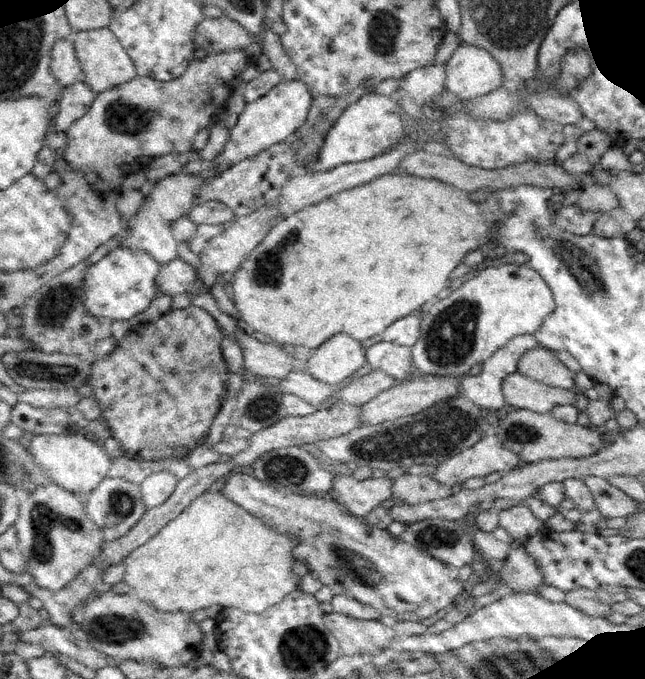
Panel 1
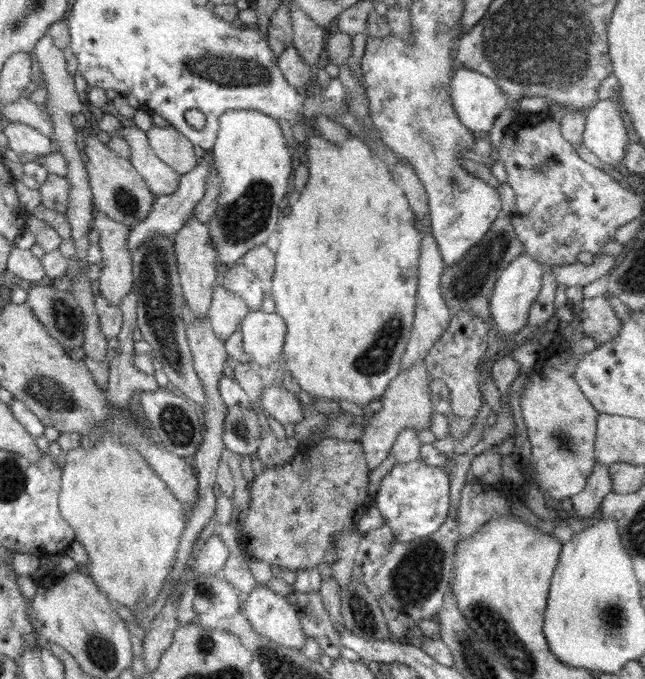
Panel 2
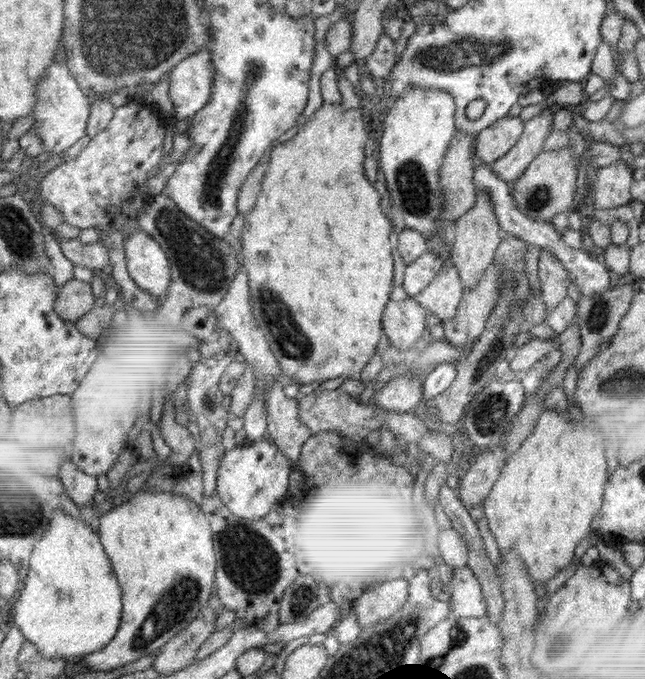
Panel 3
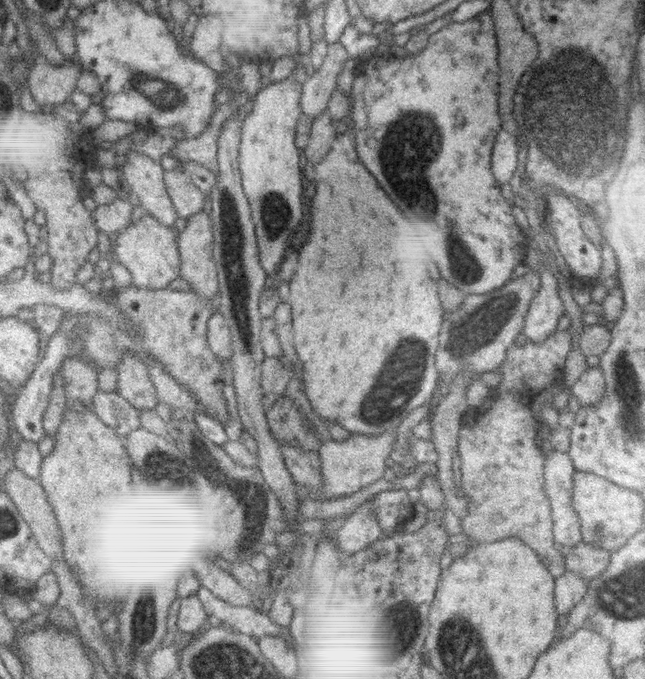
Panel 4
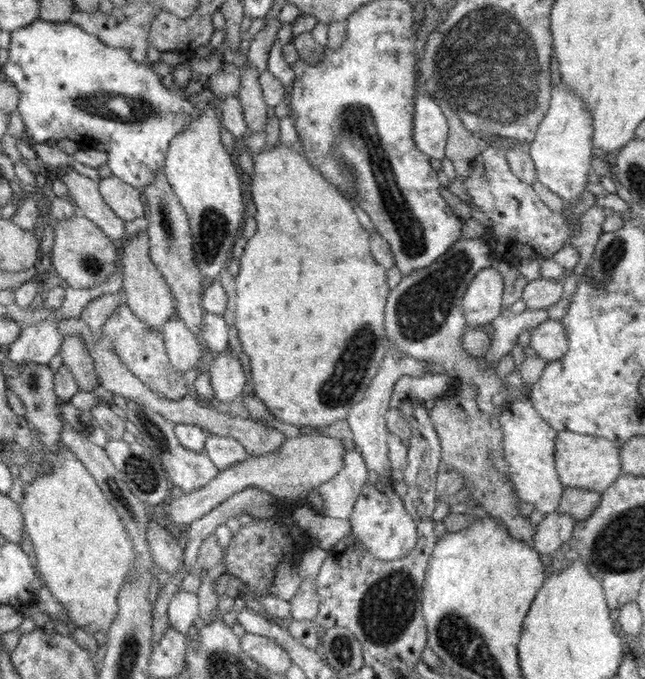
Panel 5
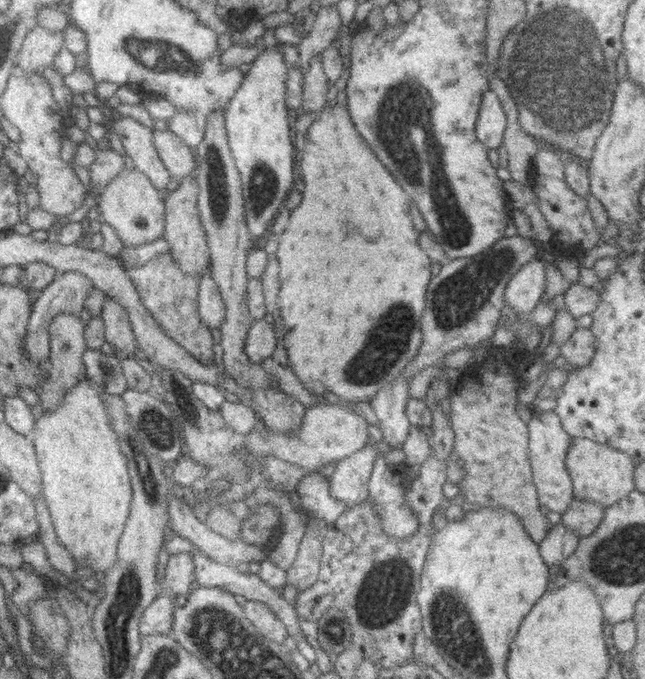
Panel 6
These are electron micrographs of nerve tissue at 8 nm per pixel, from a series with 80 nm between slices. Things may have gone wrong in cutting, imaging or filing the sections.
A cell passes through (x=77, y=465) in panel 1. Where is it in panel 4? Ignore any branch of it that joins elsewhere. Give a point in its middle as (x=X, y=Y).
(x=278, y=652)

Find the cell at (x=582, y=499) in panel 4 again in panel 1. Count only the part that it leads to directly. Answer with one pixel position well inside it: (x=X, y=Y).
(x=99, y=54)

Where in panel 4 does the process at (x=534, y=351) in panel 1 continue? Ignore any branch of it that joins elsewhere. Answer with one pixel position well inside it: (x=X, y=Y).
(x=188, y=200)

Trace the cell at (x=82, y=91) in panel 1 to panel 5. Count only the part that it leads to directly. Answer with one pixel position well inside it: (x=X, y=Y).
(x=553, y=533)

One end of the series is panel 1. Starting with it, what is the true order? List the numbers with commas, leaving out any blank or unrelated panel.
1, 2, 3, 5, 6, 4

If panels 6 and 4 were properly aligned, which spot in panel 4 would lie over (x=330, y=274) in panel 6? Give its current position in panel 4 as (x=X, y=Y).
(x=339, y=313)

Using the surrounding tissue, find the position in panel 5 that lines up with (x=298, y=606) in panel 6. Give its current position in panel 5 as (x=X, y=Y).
(x=302, y=633)

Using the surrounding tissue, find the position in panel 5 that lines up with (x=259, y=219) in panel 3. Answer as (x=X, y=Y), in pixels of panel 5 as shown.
(x=364, y=266)

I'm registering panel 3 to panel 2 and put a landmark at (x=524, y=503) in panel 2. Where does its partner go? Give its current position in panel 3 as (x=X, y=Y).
(x=142, y=484)

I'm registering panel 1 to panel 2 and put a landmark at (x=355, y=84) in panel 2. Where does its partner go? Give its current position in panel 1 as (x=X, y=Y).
(x=533, y=174)

